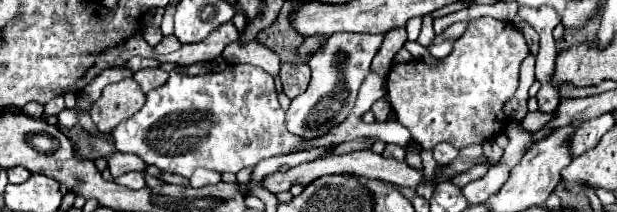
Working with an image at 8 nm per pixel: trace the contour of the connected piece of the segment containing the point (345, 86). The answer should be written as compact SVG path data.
M336 32L326 38L324 50L314 54L308 64L312 68L312 82L308 90L296 96L286 112L286 128L294 136L314 138L326 134L330 126L346 120L348 112L354 108L358 88L370 72L370 62L384 42L384 34L348 34Z

